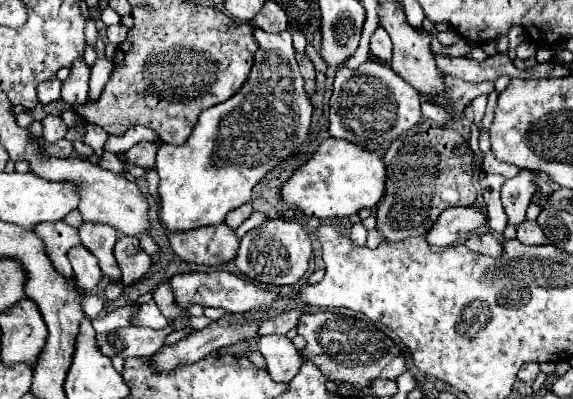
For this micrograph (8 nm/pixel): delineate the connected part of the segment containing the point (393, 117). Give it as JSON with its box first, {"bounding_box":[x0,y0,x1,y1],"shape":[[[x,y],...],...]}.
{"bounding_box":[329,60,421,148],"shape":[[[367,60],[359,68],[339,68],[335,90],[329,100],[329,134],[361,148],[387,148],[395,138],[415,126],[421,118],[417,90],[397,76],[389,66]]]}

